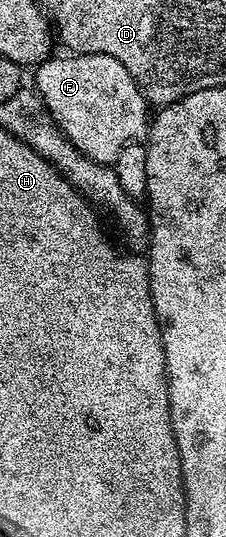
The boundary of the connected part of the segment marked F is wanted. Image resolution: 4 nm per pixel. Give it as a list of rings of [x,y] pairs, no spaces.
[[[72,54],[68,58],[49,57],[48,61],[35,67],[36,83],[34,89],[40,95],[50,116],[56,121],[56,127],[90,160],[112,166],[115,158],[131,142],[147,139],[150,125],[150,104],[144,98],[136,78],[126,72],[126,68],[114,56],[105,54]]]

